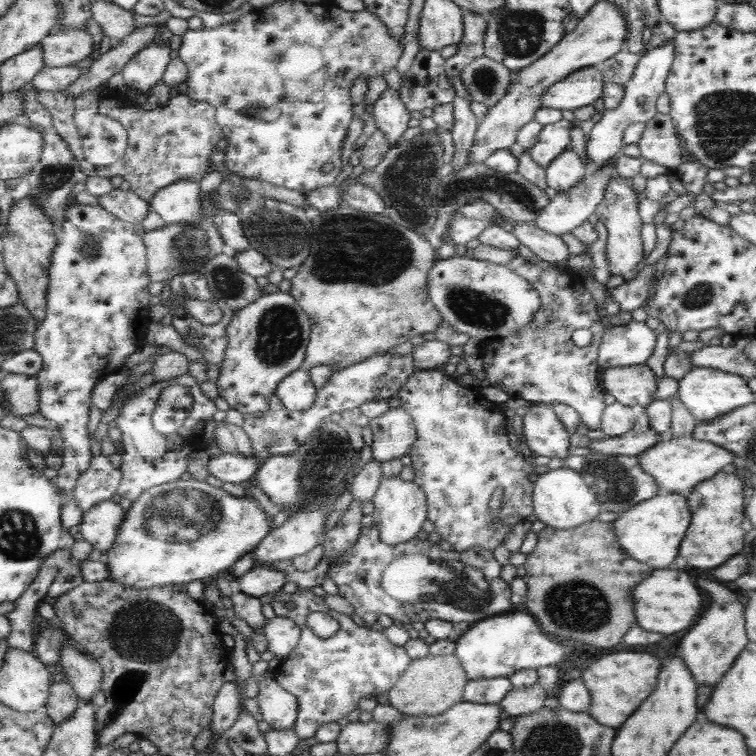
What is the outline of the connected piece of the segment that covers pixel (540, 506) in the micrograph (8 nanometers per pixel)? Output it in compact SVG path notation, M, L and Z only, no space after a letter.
M564 466L549 470L536 478L534 514L545 525L567 530L589 523L599 512L601 512L600 502L597 502L592 490L574 470L569 470Z

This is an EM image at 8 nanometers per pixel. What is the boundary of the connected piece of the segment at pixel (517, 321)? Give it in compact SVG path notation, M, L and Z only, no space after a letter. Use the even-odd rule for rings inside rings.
M456 254L447 260L439 259L429 271L429 297L441 311L445 321L458 331L477 337L481 343L487 339L512 335L516 330L527 326L535 318L542 303L539 291L523 276L505 265L464 258Z

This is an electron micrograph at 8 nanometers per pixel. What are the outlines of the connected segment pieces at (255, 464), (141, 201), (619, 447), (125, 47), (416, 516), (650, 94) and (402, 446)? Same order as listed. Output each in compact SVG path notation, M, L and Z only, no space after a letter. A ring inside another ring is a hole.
M222 452L210 459L212 480L236 483L251 481L257 476L261 464L253 457Z
M113 189L109 194L97 197L99 204L120 220L141 224L151 212L150 202L133 192Z
M643 407L634 410L635 419L633 426L625 435L604 437L598 441L590 440L588 448L593 453L609 455L637 456L646 451L657 441L661 440L660 434L649 428L646 412Z
M165 24L149 25L127 35L122 41L113 44L106 53L97 56L89 67L89 72L82 74L64 91L76 99L84 92L98 89L103 84L106 85L106 82L113 78L113 74L123 72L132 56L142 51L153 40L158 39L159 30L162 28L166 28Z
M383 477L373 503L373 522L380 530L380 536L387 544L396 545L415 539L423 530L428 519L428 499L426 492L413 481L400 477Z
M671 40L666 44L646 50L639 58L631 77L622 85L624 91L620 103L614 109L604 110L599 120L594 123L589 131L585 144L585 154L594 168L600 167L607 158L615 157L621 152L625 145L622 141L625 127L633 123L646 123L655 116L655 113L657 113L655 103L657 97L664 92L666 76L673 59L674 48Z
M401 405L391 407L385 414L371 420L368 426L373 434L373 458L381 464L409 455L418 439L414 417Z

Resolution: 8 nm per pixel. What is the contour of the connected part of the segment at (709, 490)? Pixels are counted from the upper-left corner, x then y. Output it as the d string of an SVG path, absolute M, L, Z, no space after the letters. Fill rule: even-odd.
M719 471L710 479L695 484L689 492L686 505L690 521L679 544L679 556L683 556L689 566L715 568L743 546L745 532L739 527L745 517L741 489L735 474Z

